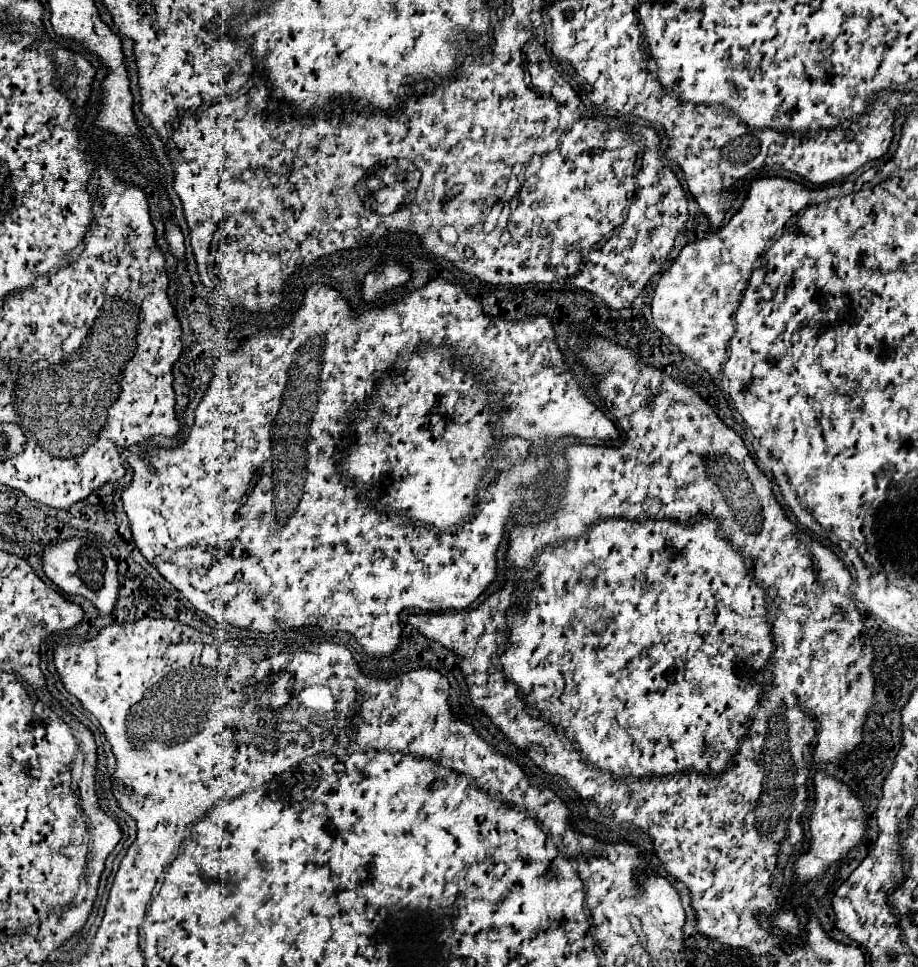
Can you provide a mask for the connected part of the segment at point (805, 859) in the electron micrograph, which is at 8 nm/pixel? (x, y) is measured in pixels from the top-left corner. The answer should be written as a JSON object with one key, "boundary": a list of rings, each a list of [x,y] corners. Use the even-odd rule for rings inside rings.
{"boundary":[[[818,772],[814,776],[814,784],[816,784],[816,806],[810,820],[810,850],[796,860],[798,884],[804,884],[806,880],[812,878],[822,878],[832,862],[846,856],[848,850],[858,842],[862,842],[866,836],[864,830],[866,814],[862,810],[862,802],[848,790],[848,786],[826,776],[824,772]]]}

